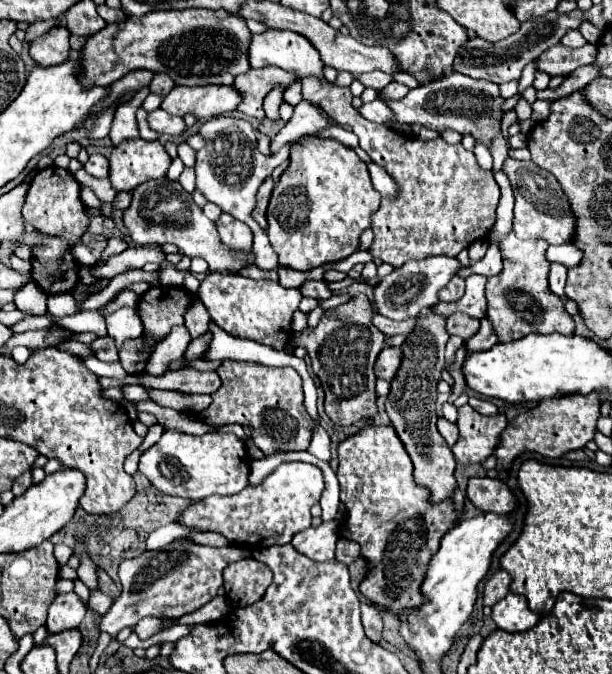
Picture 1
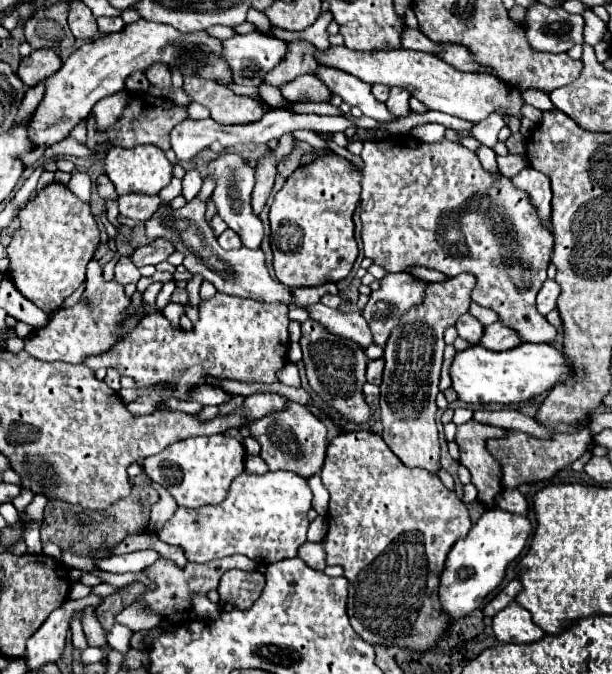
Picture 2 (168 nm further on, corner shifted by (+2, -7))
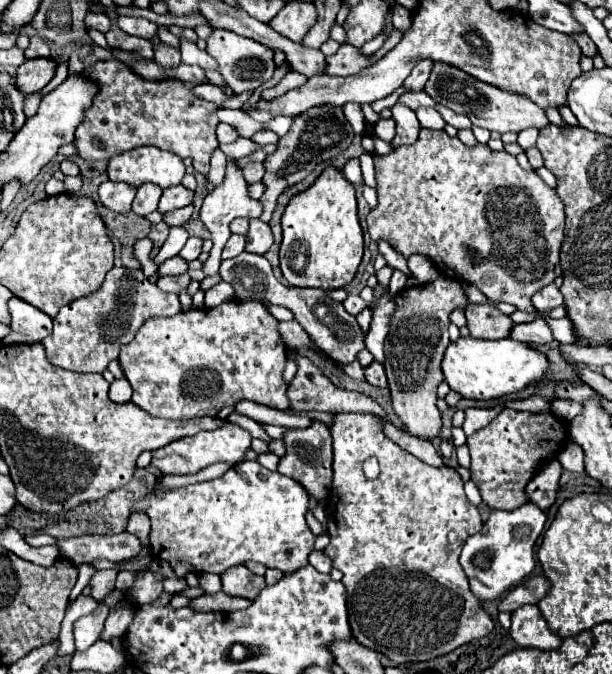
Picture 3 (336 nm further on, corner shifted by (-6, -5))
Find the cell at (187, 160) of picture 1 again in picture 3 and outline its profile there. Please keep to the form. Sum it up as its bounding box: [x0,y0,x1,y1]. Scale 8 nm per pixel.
[165,203,193,227]

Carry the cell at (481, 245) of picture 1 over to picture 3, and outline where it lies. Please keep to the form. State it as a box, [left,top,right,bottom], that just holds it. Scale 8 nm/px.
[383,277,469,441]

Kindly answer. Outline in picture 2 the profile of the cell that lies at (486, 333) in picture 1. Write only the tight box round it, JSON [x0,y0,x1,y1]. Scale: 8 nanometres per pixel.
[481,323,521,351]

